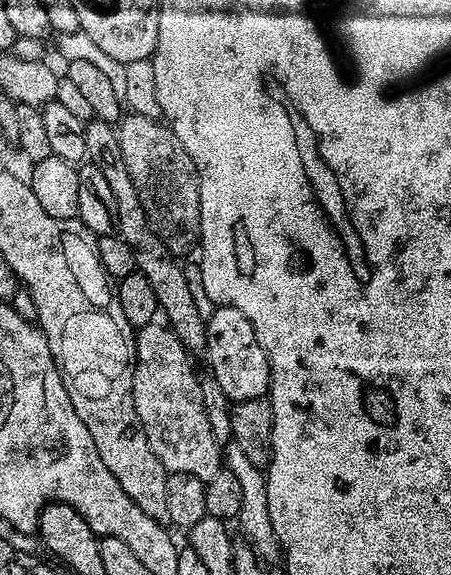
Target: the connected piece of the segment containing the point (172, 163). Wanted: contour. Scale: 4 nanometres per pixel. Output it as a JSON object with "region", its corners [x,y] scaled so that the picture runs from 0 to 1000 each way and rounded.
{"region":[[[282,197],[259,221],[266,264],[275,264],[275,292],[302,320],[310,355],[328,376],[335,397],[364,417],[388,445],[406,445],[441,426],[448,412],[443,390],[443,327],[435,285],[408,264],[408,250],[390,243],[375,217],[350,205]]]}

